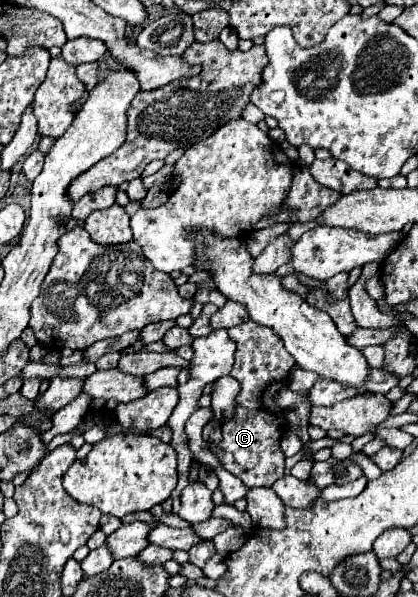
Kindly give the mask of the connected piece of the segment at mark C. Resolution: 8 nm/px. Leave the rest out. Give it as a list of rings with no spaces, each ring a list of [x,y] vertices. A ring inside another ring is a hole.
[[[254,321],[232,327],[230,339],[236,341],[236,361],[230,371],[240,381],[242,391],[238,395],[238,407],[232,421],[222,425],[222,443],[218,459],[222,465],[242,479],[246,487],[270,487],[278,477],[284,475],[284,455],[280,439],[287,429],[287,421],[280,407],[274,405],[272,397],[282,389],[290,377],[290,369],[296,363],[294,357],[284,349],[282,339],[270,327],[262,327]]]

